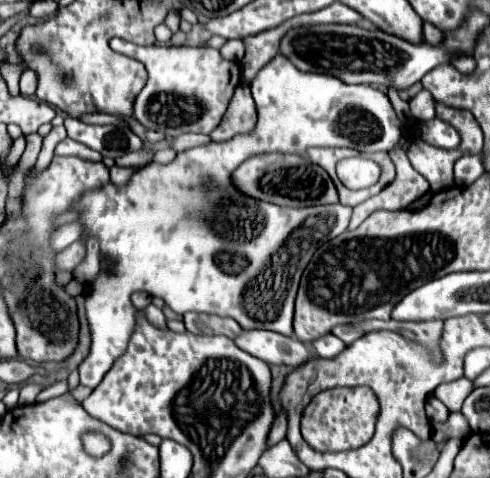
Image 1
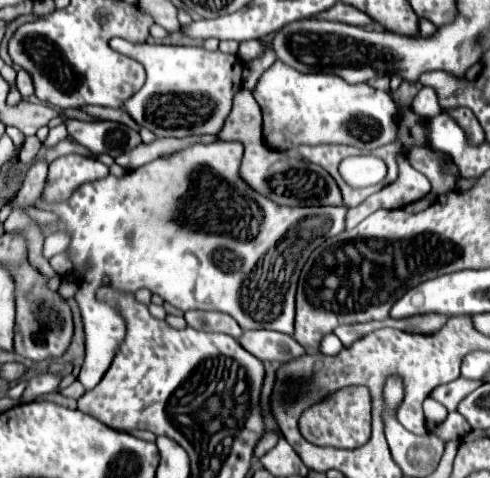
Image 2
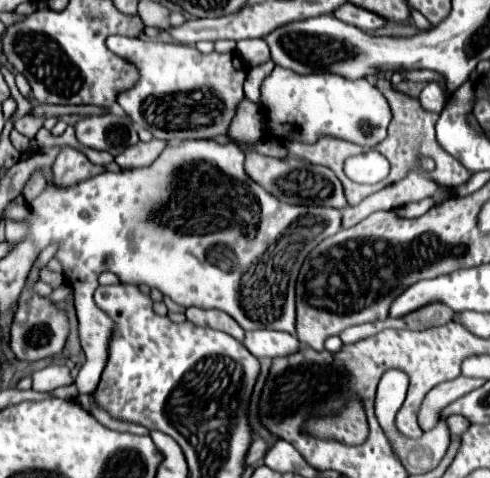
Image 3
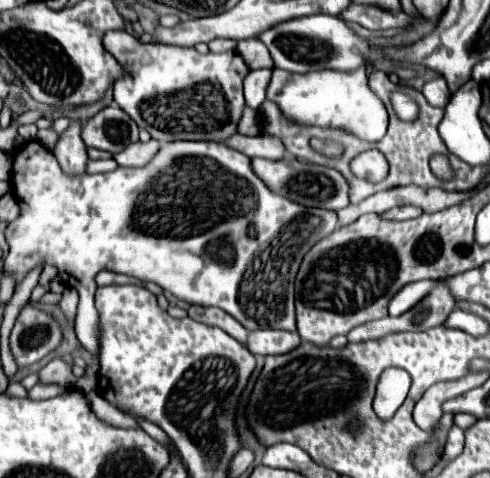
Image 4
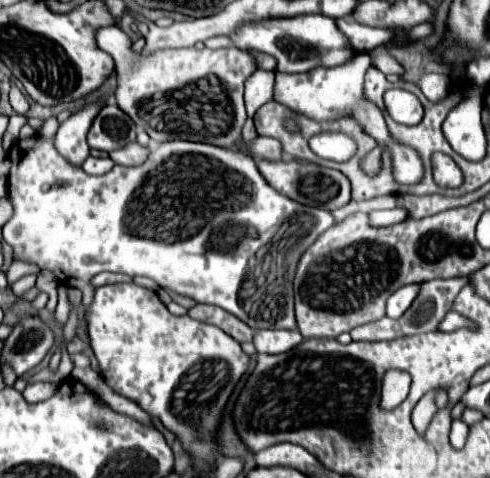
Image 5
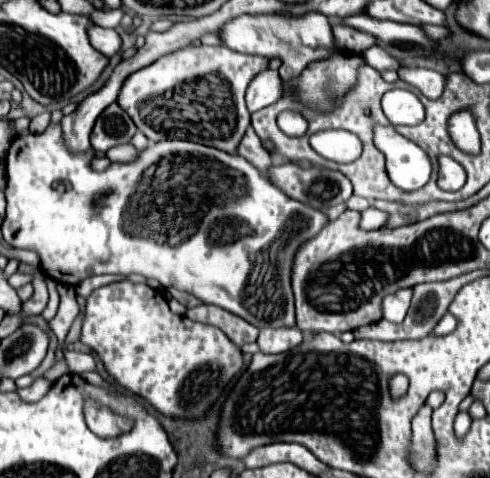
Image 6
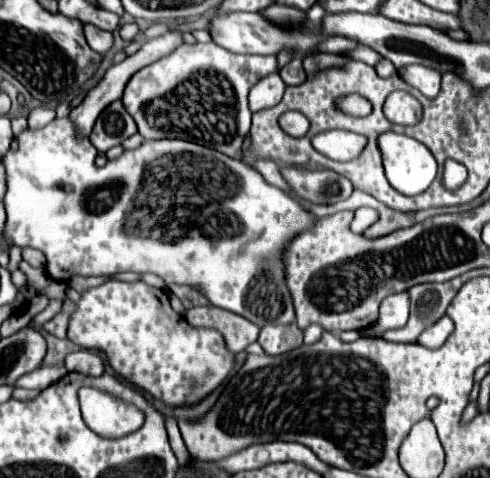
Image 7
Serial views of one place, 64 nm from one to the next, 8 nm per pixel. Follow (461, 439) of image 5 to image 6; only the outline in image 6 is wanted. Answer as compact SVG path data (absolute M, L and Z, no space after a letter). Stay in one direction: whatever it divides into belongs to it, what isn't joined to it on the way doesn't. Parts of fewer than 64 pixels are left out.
M464 410L464 412L460 412L460 414L456 416L454 430L456 430L456 436L458 436L458 438L462 438L462 436L468 432L468 428L470 428L470 422L472 422L472 418L470 418L468 410Z

